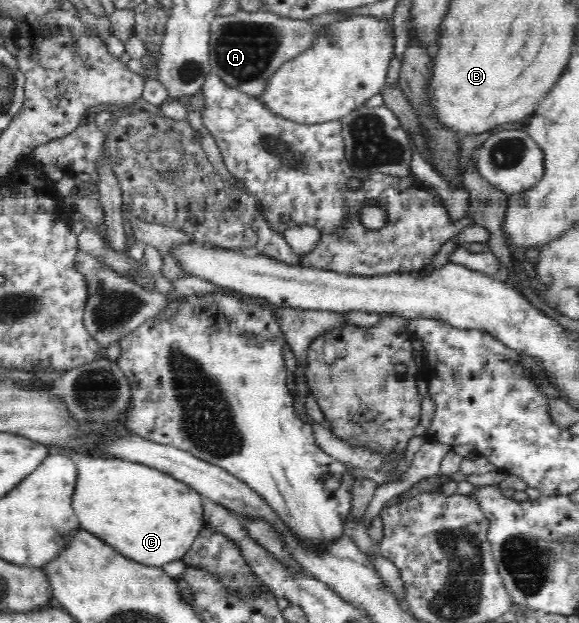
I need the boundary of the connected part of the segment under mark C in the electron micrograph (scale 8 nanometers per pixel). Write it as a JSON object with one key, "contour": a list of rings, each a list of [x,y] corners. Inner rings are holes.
{"contour":[[[68,452],[66,455],[74,460],[78,470],[72,507],[81,529],[112,545],[112,548],[122,556],[153,567],[162,567],[167,562],[179,561],[193,546],[199,531],[205,526],[206,499],[196,489],[169,473],[146,464],[139,464],[137,461],[76,452]]]}

